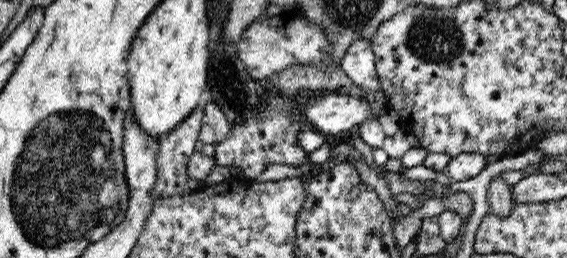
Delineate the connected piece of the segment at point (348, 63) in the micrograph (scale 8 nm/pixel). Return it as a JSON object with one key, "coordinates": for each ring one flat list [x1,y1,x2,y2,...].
{"coordinates":[[357,39,343,56,341,69,369,96,381,91,371,39]]}

